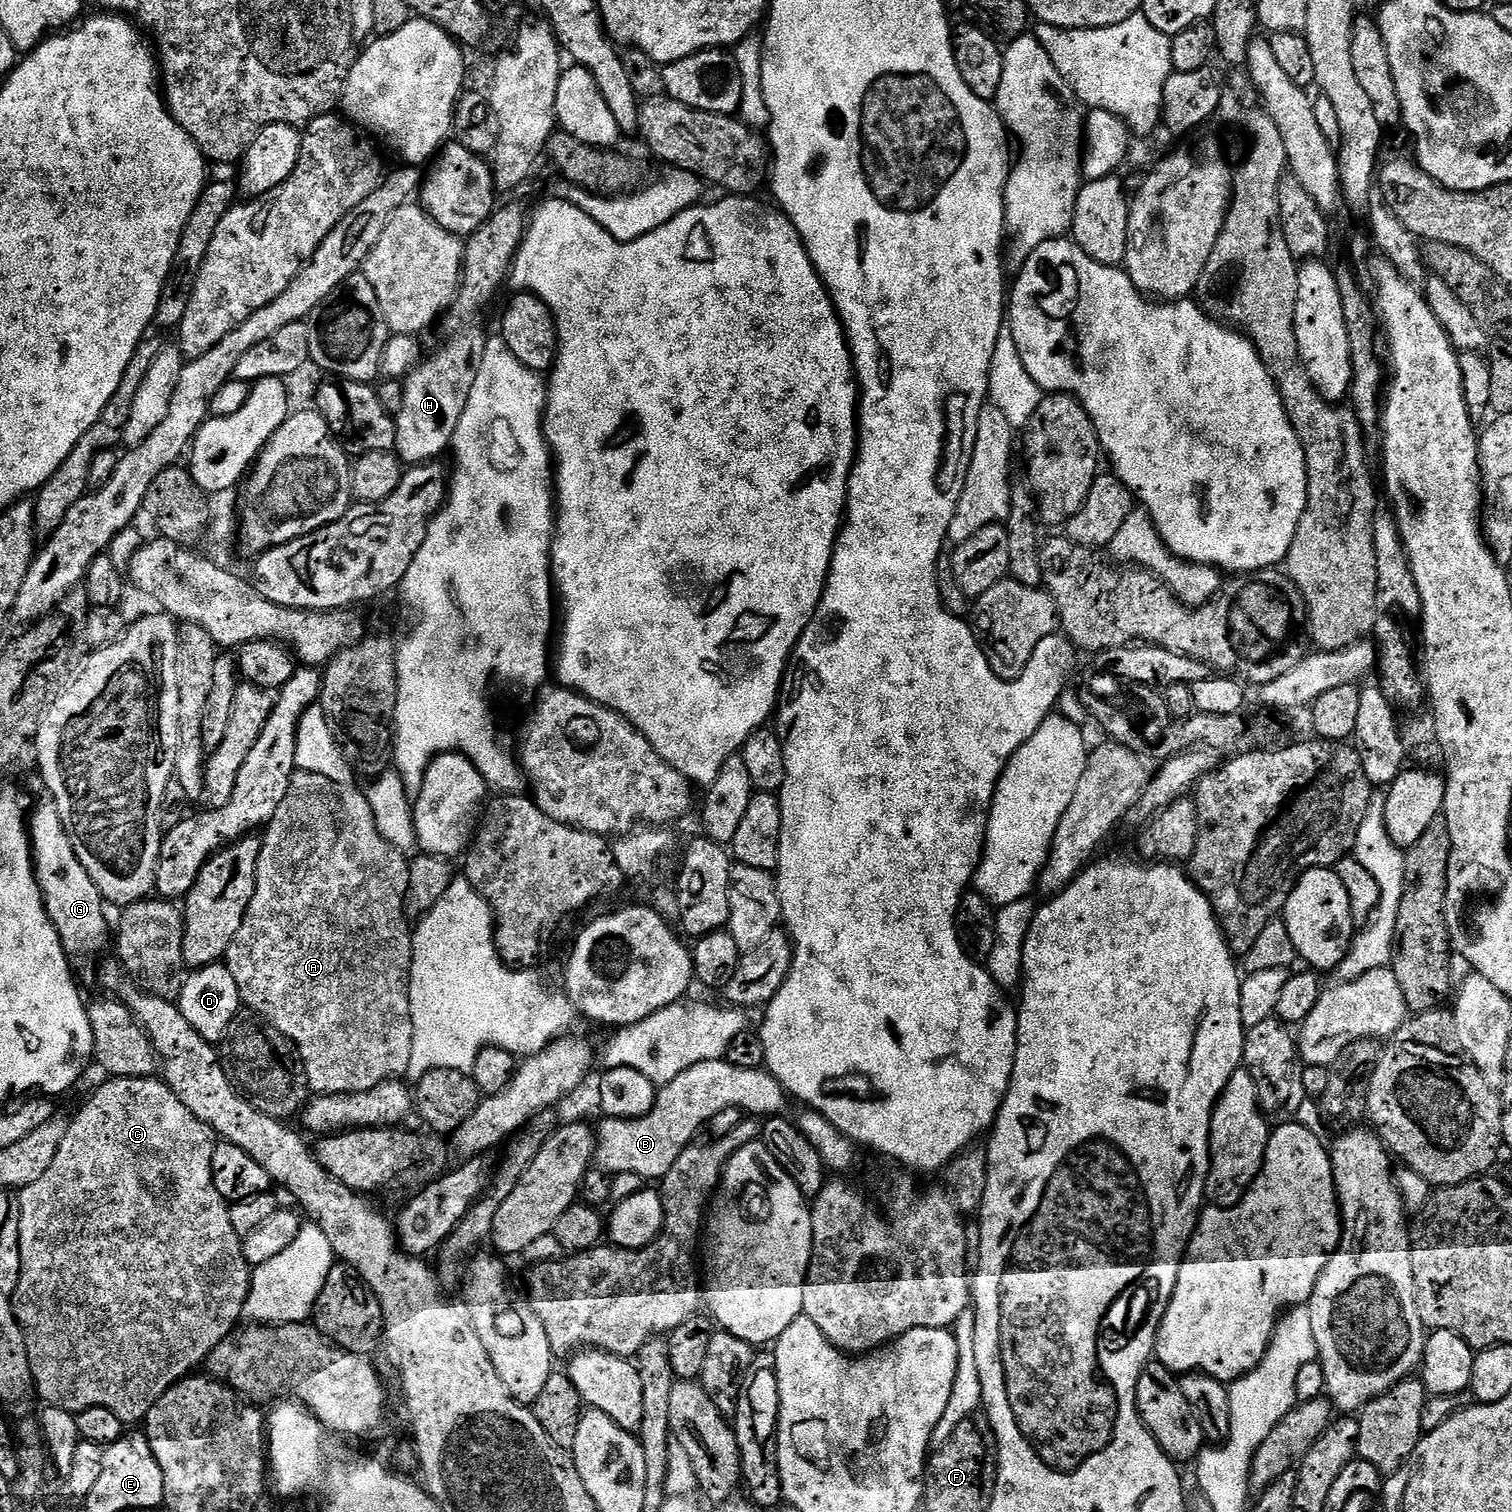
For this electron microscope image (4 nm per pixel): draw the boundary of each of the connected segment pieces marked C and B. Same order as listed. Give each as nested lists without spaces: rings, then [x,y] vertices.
[[[108,1078],[105,1084],[89,1098],[84,1109],[77,1114],[76,1118],[72,1118],[66,1132],[66,1138],[62,1138],[62,1146],[58,1146],[58,1154],[54,1154],[54,1162],[50,1162],[50,1170],[46,1170],[46,1174],[42,1174],[42,1178],[38,1178],[38,1182],[34,1182],[30,1186],[19,1189],[18,1199],[20,1201],[20,1277],[18,1278],[18,1286],[16,1291],[12,1293],[10,1299],[12,1308],[16,1312],[16,1321],[20,1323],[24,1330],[26,1342],[26,1350],[28,1351],[28,1361],[30,1362],[30,1370],[32,1371],[32,1383],[35,1391],[45,1401],[45,1405],[54,1408],[64,1408],[73,1414],[82,1410],[90,1410],[91,1408],[105,1408],[106,1410],[114,1410],[114,1414],[118,1414],[118,1418],[124,1420],[125,1425],[136,1426],[139,1422],[147,1421],[148,1411],[154,1406],[154,1402],[158,1402],[158,1398],[162,1398],[162,1394],[166,1394],[166,1390],[170,1390],[178,1381],[186,1376],[191,1376],[197,1371],[196,1368],[205,1363],[208,1355],[222,1343],[229,1339],[237,1331],[236,1323],[242,1320],[244,1316],[244,1307],[248,1301],[248,1295],[252,1289],[253,1265],[249,1264],[246,1254],[244,1253],[244,1240],[234,1230],[231,1222],[231,1207],[227,1200],[222,1198],[222,1194],[218,1194],[218,1190],[214,1186],[214,1174],[212,1173],[212,1163],[214,1162],[214,1152],[218,1143],[216,1133],[210,1130],[210,1126],[206,1126],[198,1118],[194,1118],[194,1114],[190,1114],[190,1110],[186,1110],[186,1106],[182,1106],[182,1102],[178,1102],[178,1098],[160,1078]]]
[[[727,1058],[698,1062],[698,1066],[690,1066],[690,1070],[682,1070],[682,1074],[674,1078],[674,1082],[663,1085],[657,1091],[654,1110],[650,1110],[650,1114],[634,1120],[601,1119],[596,1141],[595,1163],[603,1171],[615,1174],[617,1177],[622,1174],[638,1174],[641,1181],[659,1182],[664,1179],[670,1166],[678,1162],[678,1154],[682,1154],[682,1150],[689,1148],[695,1141],[692,1139],[699,1134],[700,1127],[710,1123],[715,1116],[722,1115],[727,1108],[741,1108],[744,1114],[752,1118],[776,1118],[783,1113],[780,1111],[787,1106],[787,1099],[789,1100],[789,1097],[782,1085],[763,1067],[743,1069],[742,1066],[732,1064]]]

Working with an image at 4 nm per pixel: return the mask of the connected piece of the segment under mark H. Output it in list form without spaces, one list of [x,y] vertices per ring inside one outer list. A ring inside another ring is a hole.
[[[512,204],[509,208],[497,207],[492,217],[481,226],[477,232],[467,237],[464,244],[464,270],[460,291],[456,301],[443,317],[444,332],[448,341],[440,348],[437,356],[421,359],[420,363],[408,373],[403,381],[405,401],[402,402],[400,412],[395,413],[396,446],[395,453],[405,465],[415,466],[427,464],[441,459],[440,455],[452,447],[452,439],[458,430],[458,422],[462,422],[462,414],[466,410],[466,402],[470,398],[470,390],[474,386],[474,378],[478,378],[478,370],[482,366],[482,354],[486,354],[486,346],[490,333],[484,329],[484,311],[492,304],[492,299],[500,292],[500,287],[509,279],[512,264],[520,253],[520,243],[524,241],[526,231],[526,216],[518,205]]]

